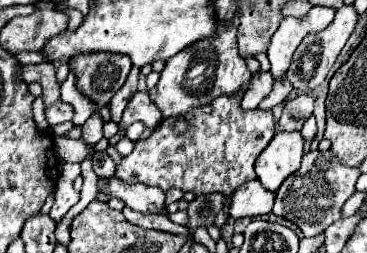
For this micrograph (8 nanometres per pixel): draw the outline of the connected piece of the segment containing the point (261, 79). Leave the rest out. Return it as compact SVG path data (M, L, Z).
M255 72L251 76L251 82L249 82L249 88L245 92L245 98L243 98L243 108L245 110L255 110L259 106L259 102L271 92L273 88L273 76L269 72Z

